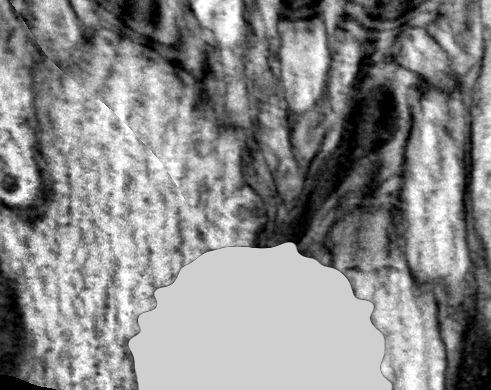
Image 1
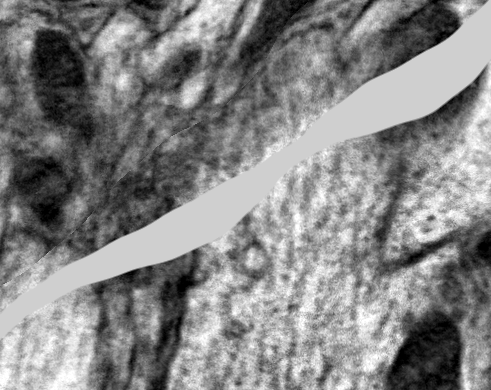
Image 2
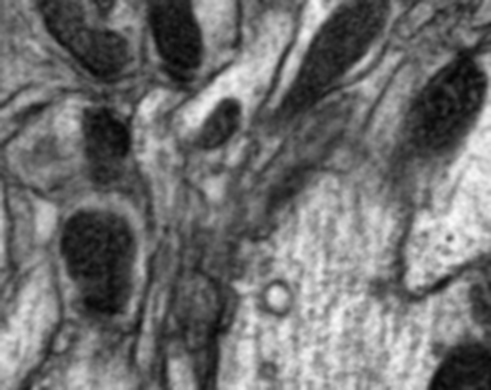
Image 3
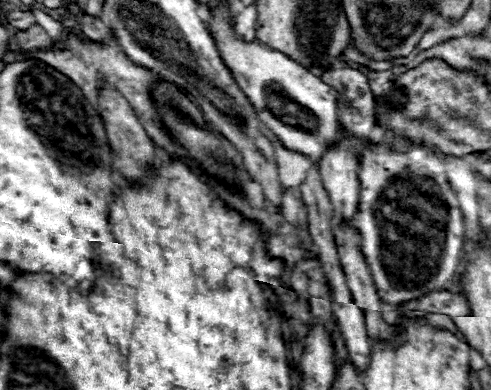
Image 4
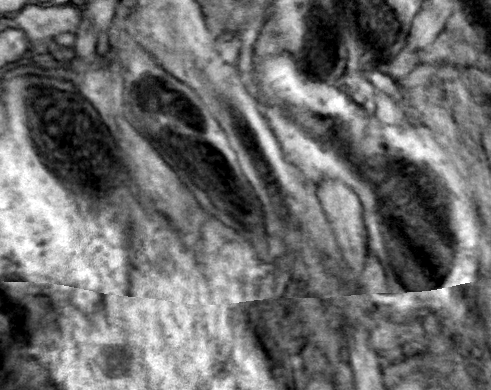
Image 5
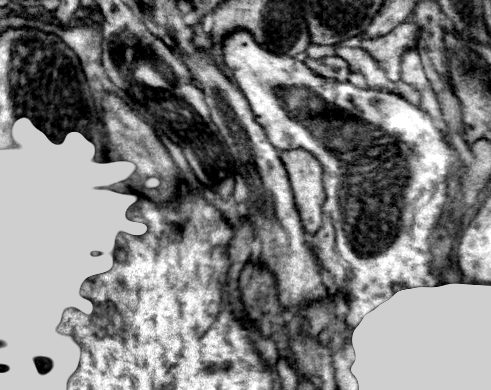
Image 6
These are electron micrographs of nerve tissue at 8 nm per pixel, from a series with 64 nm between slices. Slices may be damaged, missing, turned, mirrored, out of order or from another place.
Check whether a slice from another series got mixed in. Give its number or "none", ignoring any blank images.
none

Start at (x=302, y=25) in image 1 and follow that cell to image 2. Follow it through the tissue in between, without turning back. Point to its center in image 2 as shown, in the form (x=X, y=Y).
(x=120, y=85)

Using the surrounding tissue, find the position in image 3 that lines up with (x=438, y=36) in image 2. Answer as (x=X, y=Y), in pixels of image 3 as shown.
(x=467, y=89)

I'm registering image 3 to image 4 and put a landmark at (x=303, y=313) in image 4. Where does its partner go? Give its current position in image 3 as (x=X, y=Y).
(x=191, y=343)

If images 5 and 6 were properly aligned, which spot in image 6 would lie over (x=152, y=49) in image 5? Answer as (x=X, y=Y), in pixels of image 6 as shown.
(x=130, y=3)

